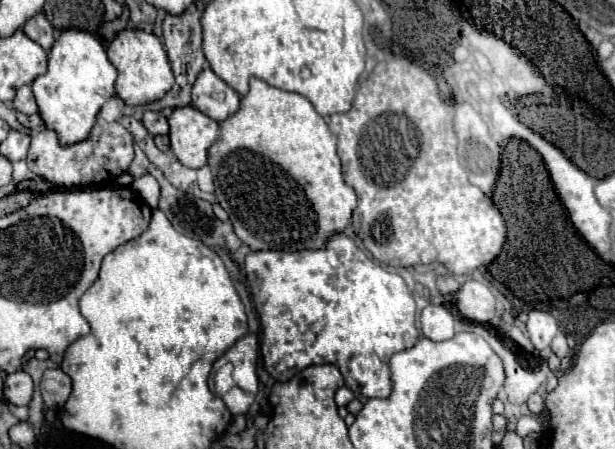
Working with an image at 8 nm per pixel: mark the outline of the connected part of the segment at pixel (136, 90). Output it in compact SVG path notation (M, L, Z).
M124 28L116 34L116 38L108 44L108 58L118 68L116 78L116 96L120 96L126 104L146 104L162 98L168 88L174 84L174 74L168 64L168 54L162 40L140 28Z

